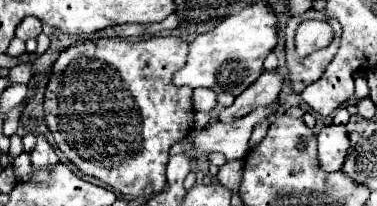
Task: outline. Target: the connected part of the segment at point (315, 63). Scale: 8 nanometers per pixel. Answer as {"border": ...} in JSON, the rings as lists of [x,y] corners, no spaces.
{"border":[[[292,17],[286,27],[286,67],[288,67],[288,81],[290,81],[294,93],[302,93],[310,83],[314,83],[322,77],[322,73],[326,71],[328,63],[334,59],[334,55],[340,47],[342,35],[340,23],[332,17],[326,17],[326,21],[330,21],[336,31],[334,41],[328,45],[328,49],[320,49],[306,57],[298,57],[294,51],[294,31],[300,25],[300,21],[302,21],[302,17]]]}

